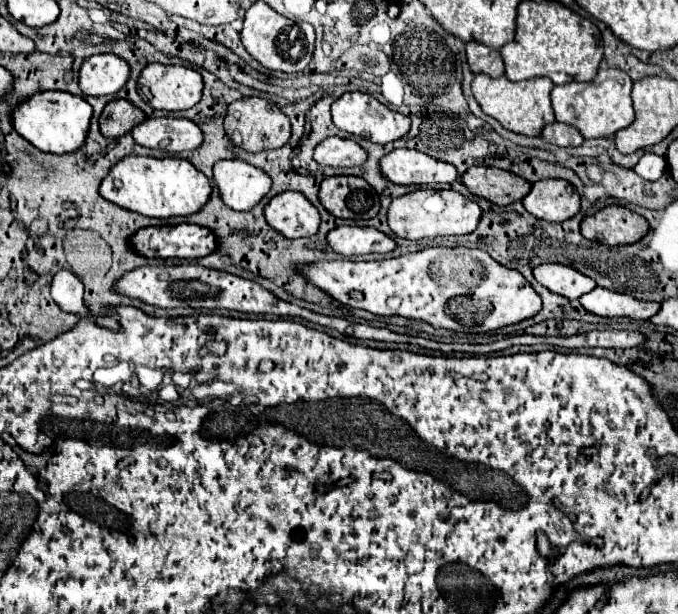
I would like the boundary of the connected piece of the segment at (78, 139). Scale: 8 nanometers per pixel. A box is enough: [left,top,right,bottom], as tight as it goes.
[10,91,92,155]

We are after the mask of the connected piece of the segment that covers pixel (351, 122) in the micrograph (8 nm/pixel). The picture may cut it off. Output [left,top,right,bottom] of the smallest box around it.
[332,93,410,143]

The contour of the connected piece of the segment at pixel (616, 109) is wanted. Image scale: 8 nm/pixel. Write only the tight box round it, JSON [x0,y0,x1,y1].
[552,67,634,139]

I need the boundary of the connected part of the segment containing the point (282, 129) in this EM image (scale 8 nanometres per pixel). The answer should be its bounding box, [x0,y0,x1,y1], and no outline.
[224,97,290,153]

